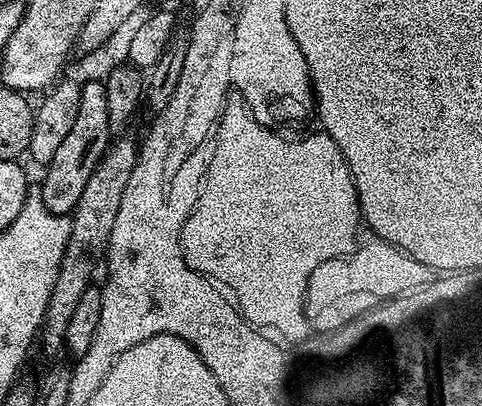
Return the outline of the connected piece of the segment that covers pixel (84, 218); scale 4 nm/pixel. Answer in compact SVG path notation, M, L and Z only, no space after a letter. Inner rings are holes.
M128 134L117 135L104 151L104 157L101 158L94 174L90 174L90 182L86 182L86 187L82 189L82 198L78 198L78 206L70 214L72 222L70 242L66 242L66 250L62 254L62 266L58 266L58 278L54 282L44 322L38 333L38 348L48 356L56 356L59 352L61 354L65 351L66 326L69 325L82 294L93 287L92 275L105 259L114 222L118 218L118 206L122 206L122 194L126 194L126 182L130 182L130 174L139 156L140 144L137 141L132 141Z

